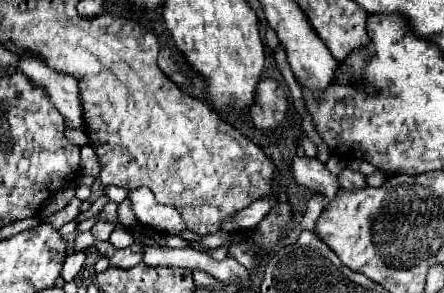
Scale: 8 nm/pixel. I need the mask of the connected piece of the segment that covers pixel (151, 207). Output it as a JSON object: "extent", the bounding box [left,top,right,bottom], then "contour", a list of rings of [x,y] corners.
{"extent":[128,189,186,235],"contour":[[[132,189],[128,197],[140,225],[150,227],[152,231],[158,231],[162,235],[180,235],[182,231],[186,231],[186,223],[180,213],[172,205],[160,205],[152,197],[152,193],[148,193],[148,189]]]}

